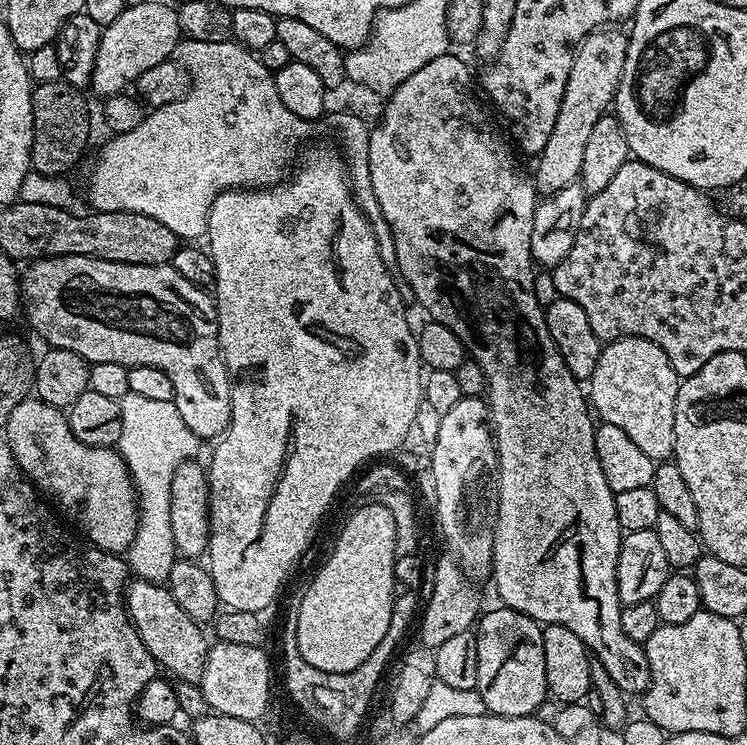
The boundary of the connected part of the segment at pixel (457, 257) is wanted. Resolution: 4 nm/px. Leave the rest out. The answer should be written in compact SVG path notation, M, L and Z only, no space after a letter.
M445 54L445 55L443 55L443 56L439 56L439 57L438 57L438 58L434 58L434 62L426 62L426 66L422 66L422 70L417 70L417 72L416 72L416 73L415 73L415 74L410 74L410 78L406 78L406 82L402 82L402 86L398 86L398 87L397 87L397 88L396 88L396 89L394 89L394 91L393 91L393 92L391 92L391 93L390 93L390 95L389 95L389 96L388 96L388 97L387 97L387 100L388 100L388 105L386 105L386 106L385 106L385 108L384 108L384 117L382 117L382 118L381 118L381 120L380 120L380 125L378 125L378 126L377 126L377 128L375 128L375 127L373 127L373 128L372 128L372 129L371 129L371 131L369 131L369 133L368 133L368 137L369 137L369 138L370 138L370 182L371 182L371 183L372 183L372 185L373 185L373 186L374 186L374 198L378 198L378 206L379 206L379 207L380 207L380 209L381 209L381 210L382 210L382 214L383 214L383 215L384 215L384 217L385 217L385 218L386 218L386 222L387 222L387 223L388 223L388 225L389 225L389 226L390 226L390 234L391 234L391 235L392 235L392 237L393 237L393 238L394 238L394 250L395 250L395 251L396 251L396 261L397 261L397 262L398 262L398 266L399 266L399 267L400 267L400 276L401 276L401 277L402 277L402 280L403 280L403 283L404 283L404 284L405 284L405 285L406 285L406 288L407 288L407 284L406 284L406 283L408 283L408 288L409 288L409 290L410 290L410 291L412 291L412 292L413 292L413 294L414 294L414 295L416 295L416 300L417 300L417 302L418 302L418 303L420 303L420 304L421 304L421 306L422 306L422 307L424 307L424 308L425 308L425 310L426 310L426 311L428 311L428 312L429 312L429 314L430 314L430 315L432 315L432 316L429 316L429 317L431 317L431 319L432 319L432 320L433 320L433 321L435 321L435 323L437 323L437 324L441 324L441 325L442 325L442 326L450 326L450 330L454 330L454 334L458 334L458 338L459 338L459 339L460 339L460 340L461 340L461 341L462 341L462 342L463 342L463 344L464 344L464 350L465 350L465 353L467 353L467 355L468 355L468 356L469 356L469 357L471 357L471 359L474 359L474 360L476 360L476 362L477 362L477 364L478 364L478 366L480 366L480 367L481 367L481 368L482 368L482 370L483 370L483 371L484 371L484 374L485 374L485 378L486 378L486 380L487 380L487 389L486 389L486 401L487 401L487 408L488 408L488 410L489 410L489 413L490 413L490 421L491 421L491 426L492 426L492 435L493 435L493 436L495 436L495 438L496 438L496 470L497 470L497 473L498 473L498 479L497 479L497 482L496 482L496 489L497 489L497 490L498 490L498 506L497 506L497 507L496 507L496 537L495 537L495 538L494 538L494 546L493 546L493 547L492 547L492 571L491 571L491 573L490 573L490 576L491 576L491 579L492 579L492 580L493 580L493 581L494 581L494 580L495 580L495 579L496 579L496 592L497 592L497 594L498 594L498 595L500 595L500 600L499 600L499 603L500 603L500 604L501 604L501 605L503 605L503 607L505 607L505 608L513 608L513 609L514 609L514 610L518 610L518 611L519 611L519 612L521 612L521 613L522 613L522 614L526 614L526 615L527 615L527 616L529 616L529 617L530 617L530 618L534 618L534 619L535 619L535 620L537 620L537 621L538 621L538 622L539 622L539 624L541 624L541 626L543 626L543 625L546 625L546 624L557 624L557 625L558 625L558 626L566 626L566 630L570 630L570 631L572 631L572 633L574 633L574 634L578 634L578 638L582 638L582 642L583 642L583 643L584 643L584 644L585 644L585 646L587 646L587 647L588 647L588 650L589 650L589 653L591 653L591 655L592 655L592 656L593 656L593 657L595 657L595 659L597 659L597 660L600 660L600 661L601 661L601 662L602 662L602 664L603 664L603 665L604 665L604 666L606 666L606 671L608 671L608 673L610 673L610 678L614 678L614 682L615 682L615 683L616 683L616 685L617 685L617 686L618 686L618 687L619 687L619 688L621 688L621 689L622 689L622 691L623 691L623 692L624 692L624 693L626 693L626 694L627 694L627 695L628 695L628 696L629 696L629 697L632 697L632 696L636 696L636 695L637 695L637 696L636 696L636 697L639 697L639 696L640 696L640 695L641 695L641 694L643 694L643 693L645 693L645 692L647 692L647 691L648 691L648 689L649 689L649 688L651 688L651 687L652 687L652 671L651 671L651 670L650 670L650 662L649 662L649 661L648 661L648 659L647 659L647 658L646 658L646 657L644 657L644 650L643 650L643 647L641 647L641 645L638 645L638 644L635 644L635 643L634 643L634 642L633 642L633 640L632 640L632 639L630 639L630 638L629 638L629 636L628 636L628 635L627 635L627 634L626 634L626 630L622 630L622 605L621 605L621 602L620 602L620 598L619 598L619 596L618 596L618 578L617 578L617 577L616 577L616 571L617 571L617 570L618 570L618 554L619 554L619 553L620 553L620 541L621 541L621 539L622 539L622 529L621 529L621 526L620 526L620 523L619 523L619 522L618 522L618 514L617 514L617 513L616 513L616 511L615 511L615 510L614 510L614 502L615 502L615 501L616 501L616 493L615 493L615 492L612 492L612 491L611 491L611 490L610 490L610 486L606 486L606 478L605 478L605 477L604 477L604 476L603 476L603 475L602 475L602 466L601 466L601 464L600 464L600 463L598 463L598 450L594 450L594 434L595 434L595 433L596 433L596 424L595 424L595 423L594 423L594 416L593 416L593 413L592 413L592 412L591 412L591 411L590 411L590 404L589 404L589 401L588 401L588 400L587 400L587 399L586 399L586 392L585 392L585 389L584 389L584 388L583 388L583 387L582 387L582 384L581 384L581 381L578 381L578 380L576 380L576 379L575 379L575 378L574 378L574 374L570 374L570 370L569 370L569 369L568 369L568 367L567 367L567 366L566 366L566 362L565 362L565 361L564 361L564 359L563 359L563 358L562 358L562 354L561 354L561 353L560 353L560 351L559 351L559 350L558 350L558 346L557 346L557 345L556 345L556 343L555 343L555 342L554 342L554 338L552 338L552 337L551 337L551 336L550 336L550 330L549 330L549 329L548 329L548 327L547 327L547 326L546 326L546 318L545 318L545 317L544 317L544 309L545 309L545 305L543 305L543 304L540 304L540 302L539 302L539 300L538 300L538 298L537 298L537 297L536 297L536 296L535 296L535 278L536 278L536 273L537 273L537 269L536 269L536 268L535 268L535 267L534 267L534 261L533 261L533 259L532 259L532 231L533 231L533 230L534 230L534 214L535 214L535 213L536 213L536 205L537 205L537 203L538 203L538 189L537 189L537 187L536 187L536 181L535 181L535 179L533 179L533 177L532 177L532 176L531 176L531 175L530 175L530 172L529 172L529 169L528 169L528 172L527 172L527 170L526 170L526 169L524 169L524 168L523 168L523 166L522 166L522 165L520 165L520 160L519 160L519 158L520 158L520 159L521 159L521 157L520 157L520 156L519 156L519 155L518 155L518 152L517 152L517 149L516 149L516 148L515 148L515 147L513 147L513 145L512 145L512 144L511 144L511 143L510 143L510 140L509 140L509 137L508 137L508 136L507 136L507 135L505 135L505 136L506 136L506 137L504 137L504 136L503 136L503 134L502 134L502 133L500 133L500 128L499 128L499 126L498 126L498 125L496 125L496 124L495 124L495 122L494 122L494 121L492 121L492 116L493 116L493 113L492 113L492 112L491 112L491 111L489 111L489 112L490 112L490 113L488 113L488 112L487 112L487 110L486 110L486 109L484 109L484 104L485 104L485 101L484 101L484 100L483 100L483 99L481 99L481 97L480 97L480 96L479 96L479 95L478 95L478 92L477 92L477 89L476 89L476 88L475 88L475 87L474 87L474 76L473 76L473 80L472 80L472 72L471 72L471 70L470 70L470 69L468 69L468 64L467 64L467 62L466 62L466 61L464 61L464 60L463 60L463 58L462 58L462 57L460 57L460 56L452 56L452 55L453 55L453 54Z

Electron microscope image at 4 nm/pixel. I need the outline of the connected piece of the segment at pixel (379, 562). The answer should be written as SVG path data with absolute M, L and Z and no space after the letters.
M364 502L360 505L362 505L361 508L341 526L340 537L337 538L336 545L333 546L332 553L328 556L328 561L317 570L316 577L311 577L307 581L308 585L312 587L312 592L301 591L299 593L304 600L304 608L300 608L300 652L304 652L304 656L308 656L308 660L312 660L312 664L316 664L319 668L332 668L332 672L344 672L344 668L353 668L354 665L360 664L360 660L364 660L364 656L368 656L368 652L374 650L376 640L380 640L380 636L384 636L384 624L388 624L390 619L390 594L393 586L398 582L394 516L386 506L378 503Z

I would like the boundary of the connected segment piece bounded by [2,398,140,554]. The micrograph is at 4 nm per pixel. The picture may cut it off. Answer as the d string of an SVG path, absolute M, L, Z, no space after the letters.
M35 398L14 406L3 435L24 475L41 493L53 496L80 523L87 539L103 552L127 553L140 521L138 493L132 475L115 447L99 448L78 442L61 409Z

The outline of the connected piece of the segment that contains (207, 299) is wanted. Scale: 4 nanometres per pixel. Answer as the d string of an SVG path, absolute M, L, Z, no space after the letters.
M47 256L45 260L33 260L27 265L28 273L22 276L22 312L28 315L28 324L45 340L45 345L62 350L70 350L88 361L89 365L98 362L118 362L128 369L134 366L158 366L158 370L164 371L174 382L174 401L178 414L182 414L182 422L201 441L212 442L224 435L228 424L232 420L232 381L228 374L228 367L224 364L224 355L220 352L220 335L218 334L218 322L216 321L215 299L205 289L194 286L194 282L186 282L178 270L172 268L171 263L158 266L134 266L122 262L110 262L109 260L96 260L93 256Z

